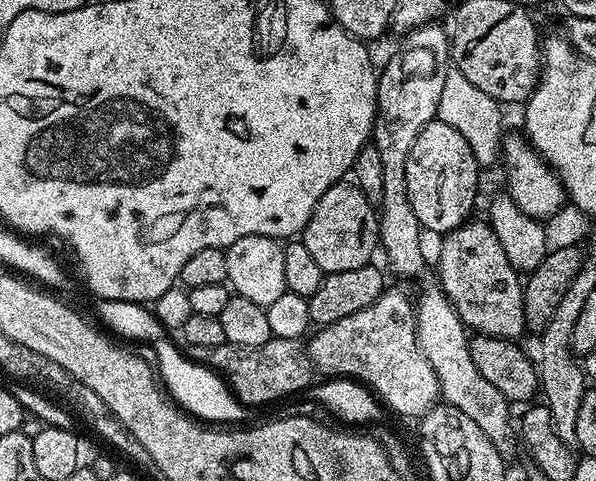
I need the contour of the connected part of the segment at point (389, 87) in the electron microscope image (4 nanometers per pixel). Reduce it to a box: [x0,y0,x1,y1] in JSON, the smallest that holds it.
[371,23,513,454]

